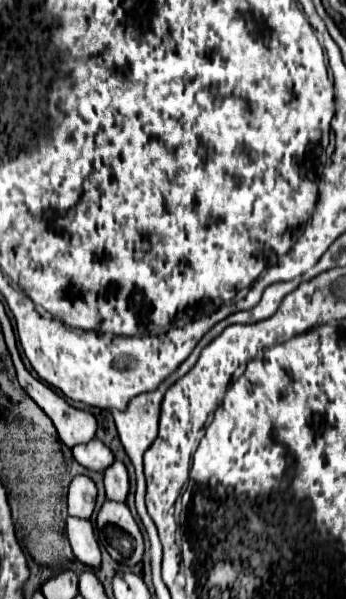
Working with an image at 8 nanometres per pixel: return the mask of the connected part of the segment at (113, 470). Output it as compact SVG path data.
M115 460L105 470L105 492L107 492L109 500L125 502L127 492L129 492L129 478L127 478L127 468L123 462Z

